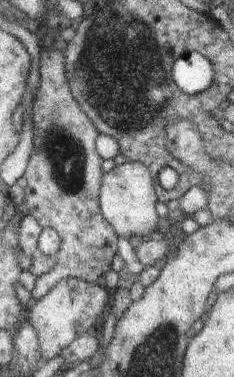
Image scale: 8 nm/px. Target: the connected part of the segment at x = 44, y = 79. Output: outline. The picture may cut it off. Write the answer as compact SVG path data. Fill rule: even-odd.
M42 48L39 72L40 86L35 92L31 114L34 143L24 174L27 183L23 203L38 225L53 228L60 234L61 240L60 249L54 257L56 265L35 281L31 291L31 301L34 302L68 277L98 283L98 279L111 270L112 257L118 251L117 235L104 219L99 205L103 175L100 169L103 159L95 147L99 133L70 93L62 51Z

